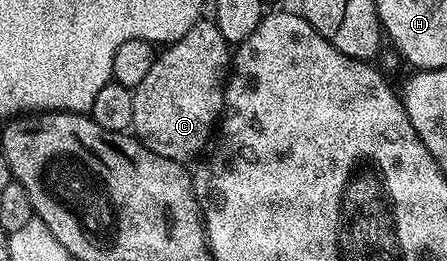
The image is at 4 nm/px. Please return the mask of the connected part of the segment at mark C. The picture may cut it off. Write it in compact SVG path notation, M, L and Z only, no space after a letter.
M206 19L195 21L193 27L191 27L189 31L187 31L185 35L181 37L181 39L172 42L164 49L166 49L164 52L162 50L156 56L156 59L152 67L150 67L148 74L146 74L141 83L138 84L138 87L135 90L132 90L134 97L133 125L131 129L134 136L136 136L145 147L148 147L149 150L153 151L153 153L157 153L157 155L161 155L165 158L171 158L172 160L183 163L186 162L185 159L191 158L204 147L210 135L212 138L216 121L220 118L223 110L223 94L226 90L226 79L229 75L231 49L229 43L224 39L224 36L221 35L220 29L215 25L214 20L211 19L207 19L207 21Z

